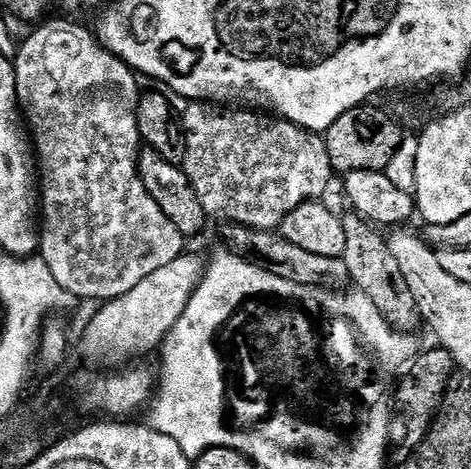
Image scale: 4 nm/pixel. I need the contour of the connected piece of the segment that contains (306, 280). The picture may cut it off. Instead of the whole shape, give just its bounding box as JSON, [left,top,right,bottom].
[221,222,350,287]

